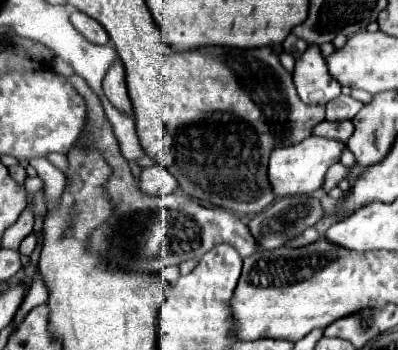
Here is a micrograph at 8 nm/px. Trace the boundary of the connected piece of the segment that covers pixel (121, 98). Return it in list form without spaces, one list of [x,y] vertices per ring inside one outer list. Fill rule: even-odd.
[[[116,61],[108,75],[102,81],[102,89],[104,95],[110,99],[110,103],[120,109],[122,113],[128,113],[128,117],[134,117],[134,107],[132,101],[128,97],[128,89],[126,89],[126,81],[124,81],[124,67],[120,61]]]

